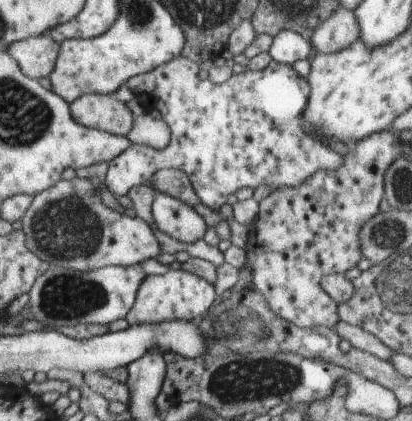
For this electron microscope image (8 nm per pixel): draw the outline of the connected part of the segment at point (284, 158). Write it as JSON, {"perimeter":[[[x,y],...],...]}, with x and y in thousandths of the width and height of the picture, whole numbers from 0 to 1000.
{"perimeter":[[[437,131],[413,147],[379,159],[374,169],[328,181],[325,188],[311,190],[311,204],[320,211],[330,233],[345,240],[345,247],[357,257],[359,266],[367,266],[371,259],[383,259],[393,268],[393,283],[398,283],[415,304],[415,335],[408,340],[408,347],[393,352],[393,356],[379,356],[379,352],[354,347],[352,342],[345,342],[345,347],[340,347],[340,342],[318,342],[311,356],[301,356],[291,371],[274,375],[262,387],[262,406],[255,420],[257,437],[277,463],[306,463],[320,444],[359,435],[379,411],[396,401],[437,401],[459,418],[473,458],[485,468],[493,485],[510,489],[510,494],[534,496],[541,485],[549,482],[549,475],[553,475],[553,466],[568,461],[575,451],[583,451],[583,447],[602,447],[604,442],[619,449],[624,442],[631,442],[631,437],[650,437],[650,442],[660,442],[660,451],[677,449],[680,444],[711,444],[733,435],[738,425],[752,423],[777,401],[818,401],[833,387],[830,368],[789,349],[789,344],[774,335],[769,318],[762,311],[750,311],[740,302],[738,266],[743,266],[750,247],[755,202],[743,183],[738,185],[723,178],[701,152],[684,152],[660,143],[643,164],[614,169],[600,162],[595,171],[566,176],[558,188],[539,200],[519,200],[507,188],[485,188],[481,183],[481,169],[488,157],[490,154],[476,145]]]}

